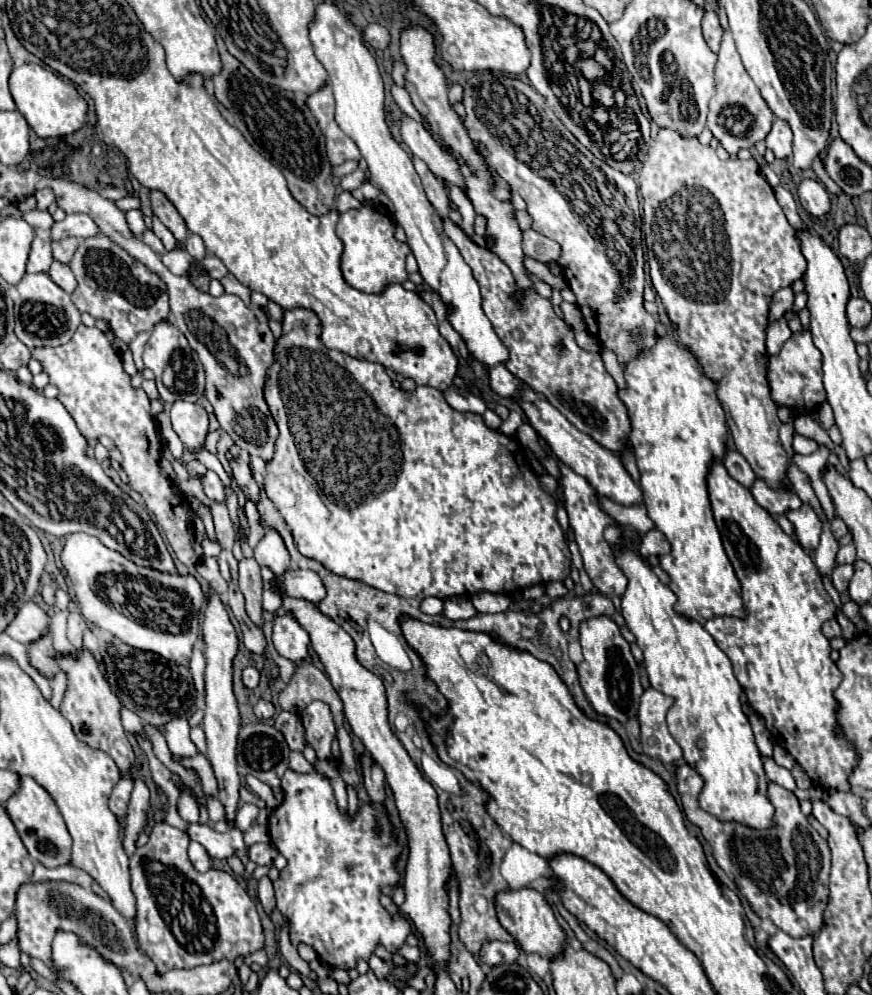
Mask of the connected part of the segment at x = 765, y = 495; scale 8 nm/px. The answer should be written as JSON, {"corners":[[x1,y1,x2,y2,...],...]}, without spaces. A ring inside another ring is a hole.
{"corners":[[761,479,755,481,753,489,751,489,755,501,767,509,771,515,783,515,789,509,799,509,803,503,795,493,789,491,771,491,771,487,767,487,767,483,763,483]]}

